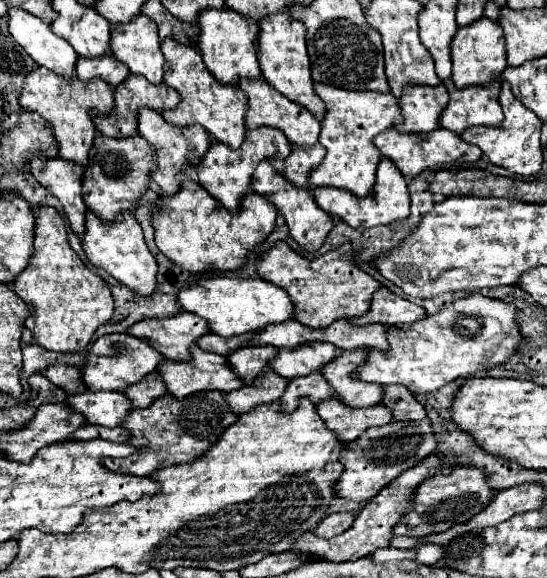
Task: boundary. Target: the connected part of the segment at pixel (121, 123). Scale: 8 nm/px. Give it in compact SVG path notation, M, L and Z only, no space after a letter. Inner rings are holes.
M129 75L127 81L123 81L117 89L115 89L115 109L105 117L105 115L97 115L97 111L93 111L93 121L95 121L95 127L101 135L105 137L131 137L137 133L137 125L139 125L139 111L143 107L147 109L153 109L157 113L163 113L167 109L175 109L177 105L181 103L181 95L173 89L173 87L167 87L165 83L161 85L153 85L149 83L145 77L137 77L137 75Z

